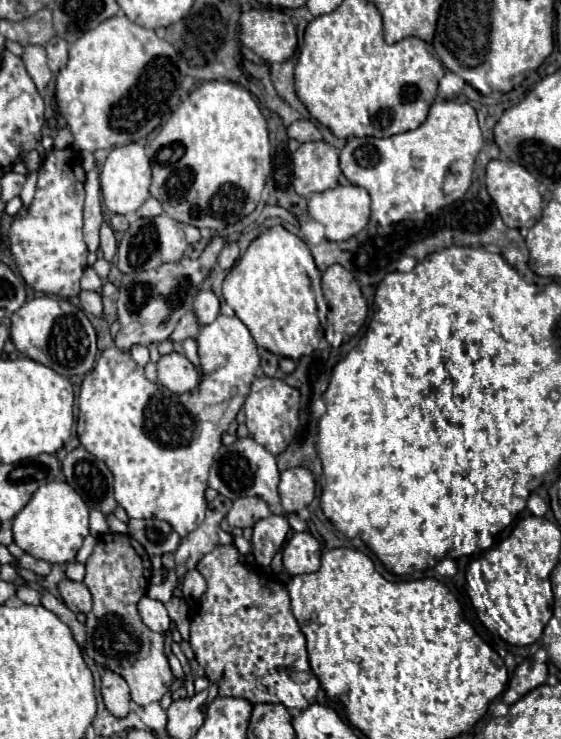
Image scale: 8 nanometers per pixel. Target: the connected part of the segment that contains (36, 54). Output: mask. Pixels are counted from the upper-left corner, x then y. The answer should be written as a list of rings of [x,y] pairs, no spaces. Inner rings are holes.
[[[26,45],[24,53],[22,53],[22,61],[28,69],[28,75],[32,77],[34,85],[38,89],[44,89],[48,85],[48,81],[52,79],[52,73],[46,65],[46,53],[42,45]]]

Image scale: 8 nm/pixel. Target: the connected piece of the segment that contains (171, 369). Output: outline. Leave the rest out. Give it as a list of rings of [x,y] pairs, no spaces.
[[[176,351],[162,355],[160,361],[156,363],[156,369],[158,381],[172,393],[186,393],[198,385],[198,373],[194,365]]]

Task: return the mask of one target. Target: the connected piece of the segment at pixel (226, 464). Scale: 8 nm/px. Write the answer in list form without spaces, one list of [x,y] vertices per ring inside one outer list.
[[[246,437],[246,439],[238,439],[230,447],[222,447],[218,451],[218,455],[210,467],[208,485],[232,501],[238,497],[244,497],[244,495],[252,495],[252,497],[258,495],[270,507],[274,507],[280,503],[278,481],[280,481],[280,473],[278,473],[274,455],[268,453],[260,443],[254,443],[254,439]]]

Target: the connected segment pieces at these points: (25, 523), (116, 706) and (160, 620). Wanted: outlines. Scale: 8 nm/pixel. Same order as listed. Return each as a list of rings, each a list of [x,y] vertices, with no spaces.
[[[50,481],[42,485],[32,495],[30,503],[16,515],[12,531],[14,543],[32,557],[48,563],[68,563],[74,561],[88,535],[88,507],[66,481]]]
[[[104,669],[102,675],[102,697],[108,711],[116,717],[126,717],[130,713],[130,691],[124,677]]]
[[[144,595],[138,603],[138,613],[140,613],[144,625],[150,627],[152,631],[166,633],[170,629],[170,617],[168,617],[168,611],[166,611],[164,603],[154,601],[154,599]]]

